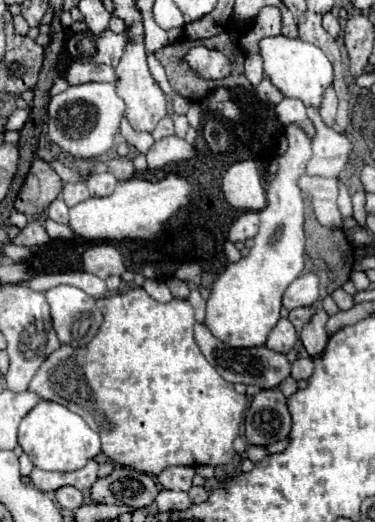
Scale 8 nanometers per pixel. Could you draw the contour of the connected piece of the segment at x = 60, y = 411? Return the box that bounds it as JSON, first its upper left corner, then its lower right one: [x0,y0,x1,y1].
[18,400,100,472]

